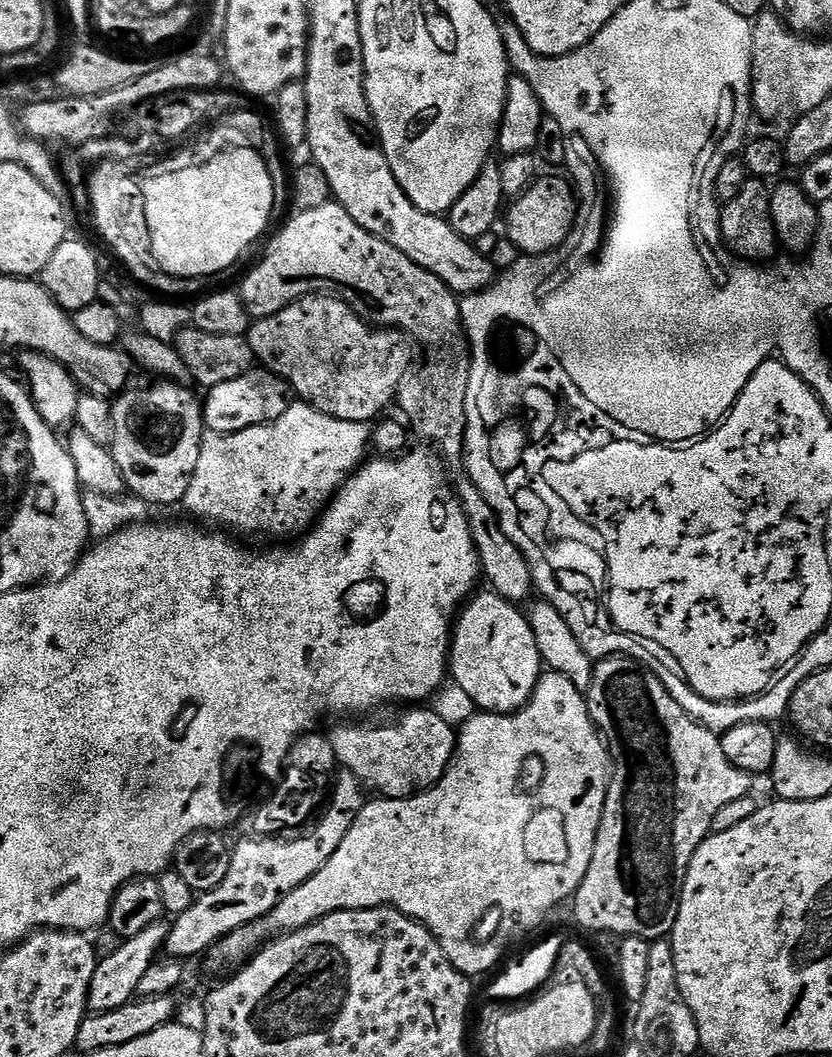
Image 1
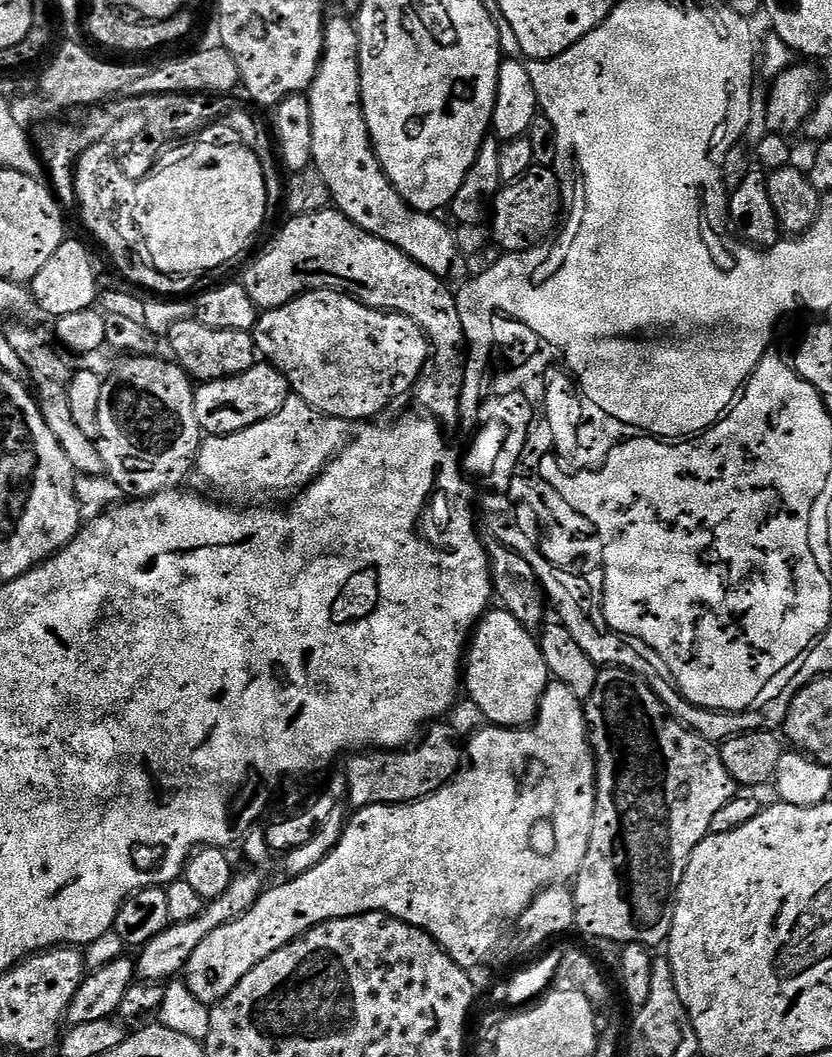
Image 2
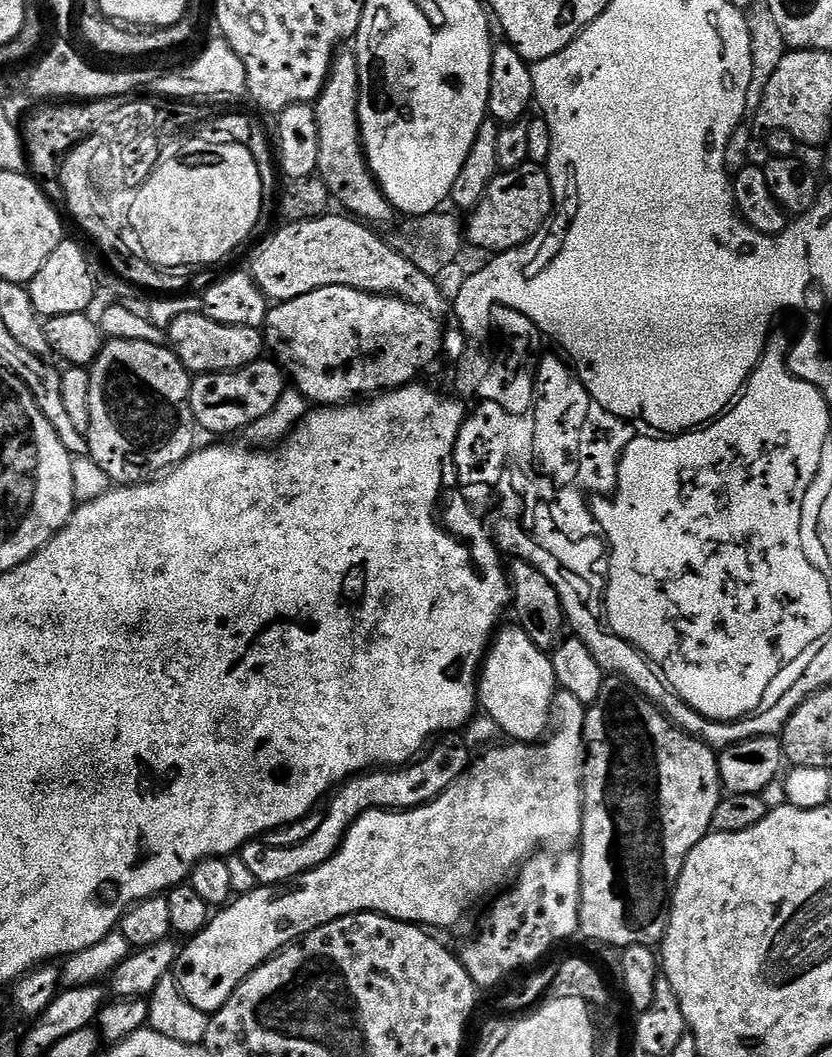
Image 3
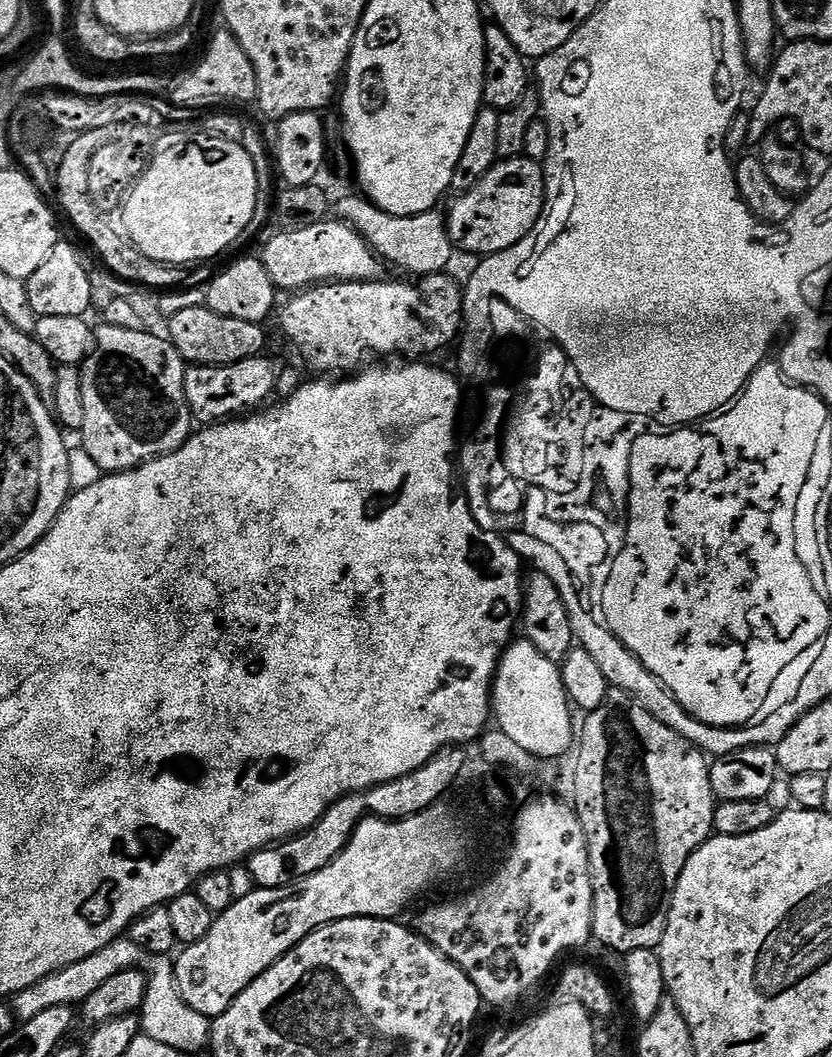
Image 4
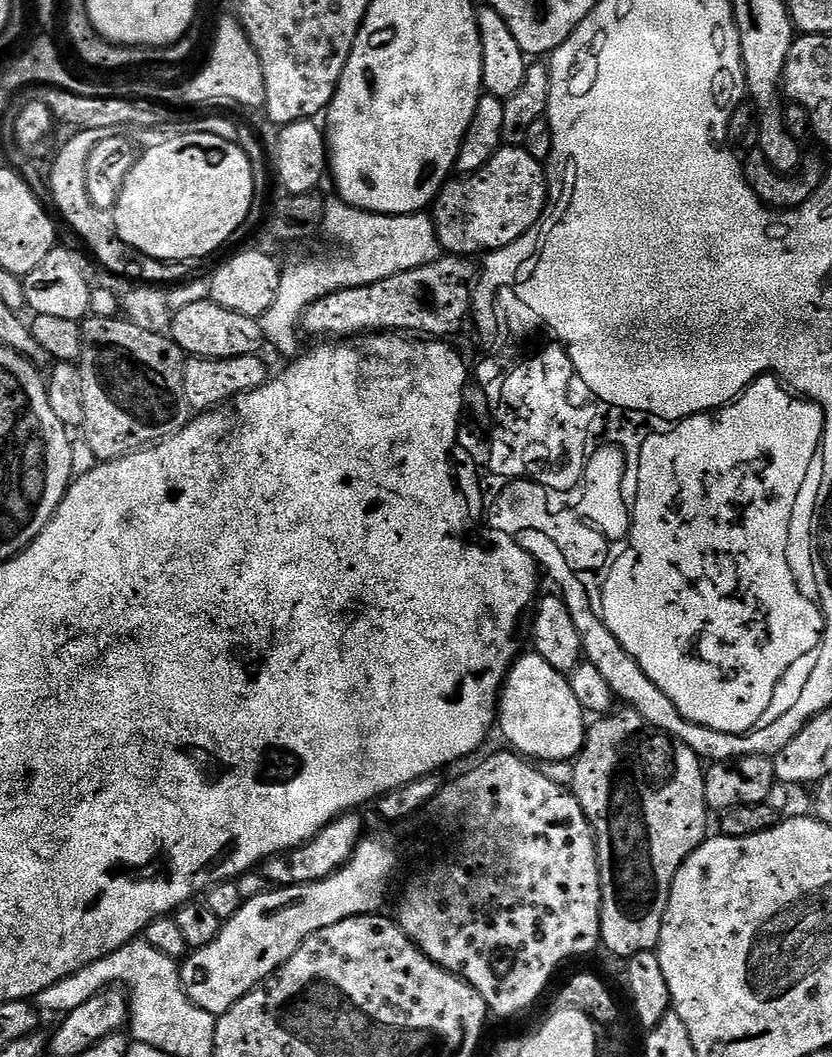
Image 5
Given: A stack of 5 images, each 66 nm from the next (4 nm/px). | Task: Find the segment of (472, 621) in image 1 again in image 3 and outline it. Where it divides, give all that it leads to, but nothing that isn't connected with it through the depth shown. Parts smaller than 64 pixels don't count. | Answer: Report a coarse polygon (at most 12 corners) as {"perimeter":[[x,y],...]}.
{"perimeter":[[497,631],[478,704],[505,737],[536,742],[554,720],[551,655]]}

